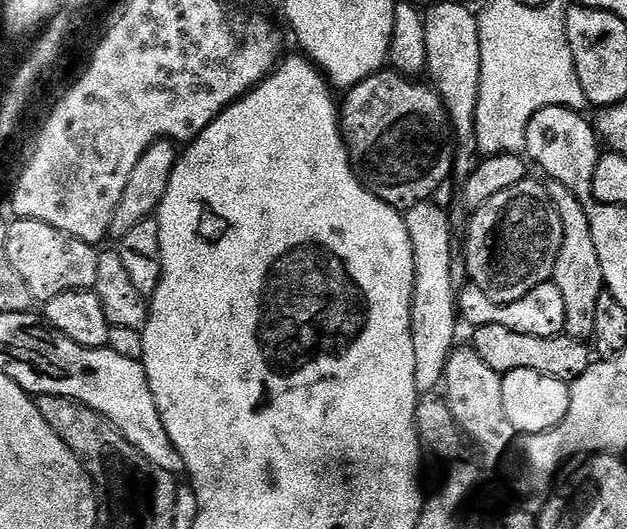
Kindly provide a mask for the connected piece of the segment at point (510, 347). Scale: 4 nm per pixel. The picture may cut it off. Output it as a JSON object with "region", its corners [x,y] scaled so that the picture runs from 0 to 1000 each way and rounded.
{"region":[[[770,614],[753,628],[751,654],[785,701],[804,705],[821,698],[853,698],[887,716],[912,720],[936,705],[943,684],[938,647],[912,641],[898,631],[885,637],[847,637],[841,629],[821,629],[804,614]]]}

